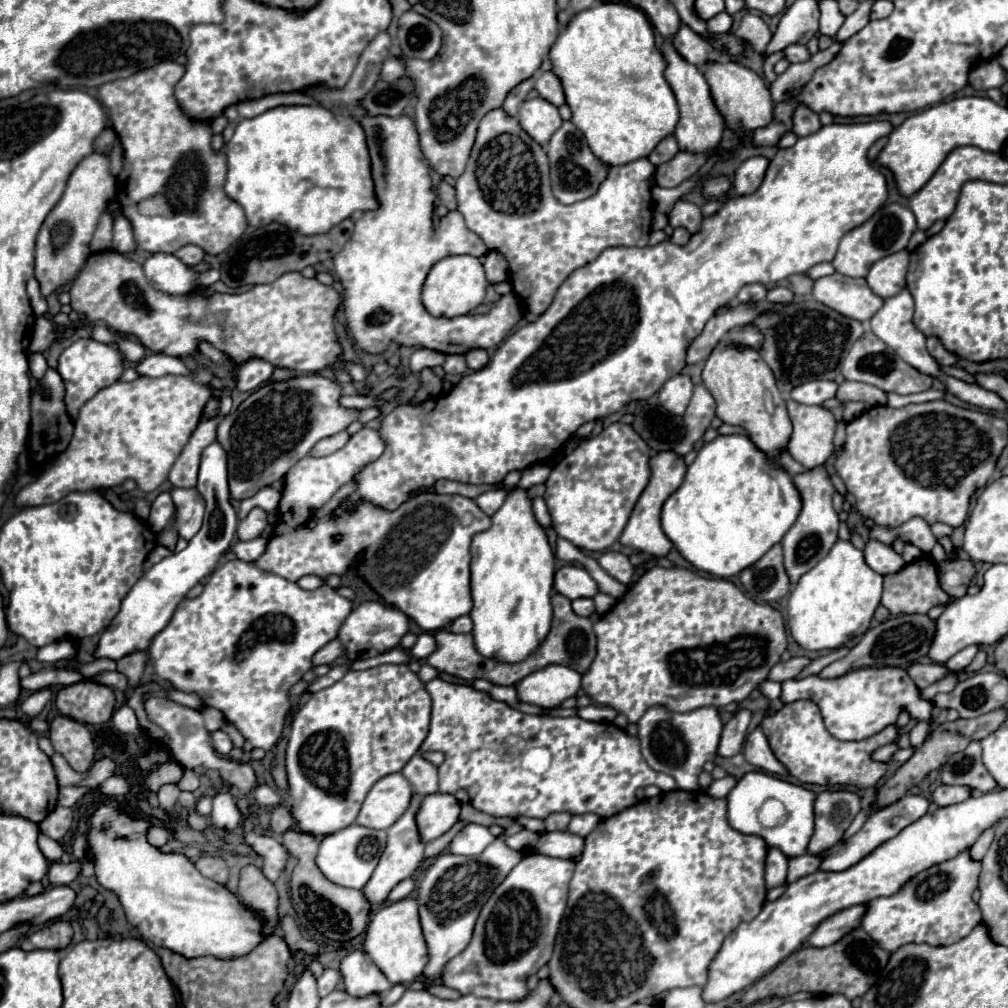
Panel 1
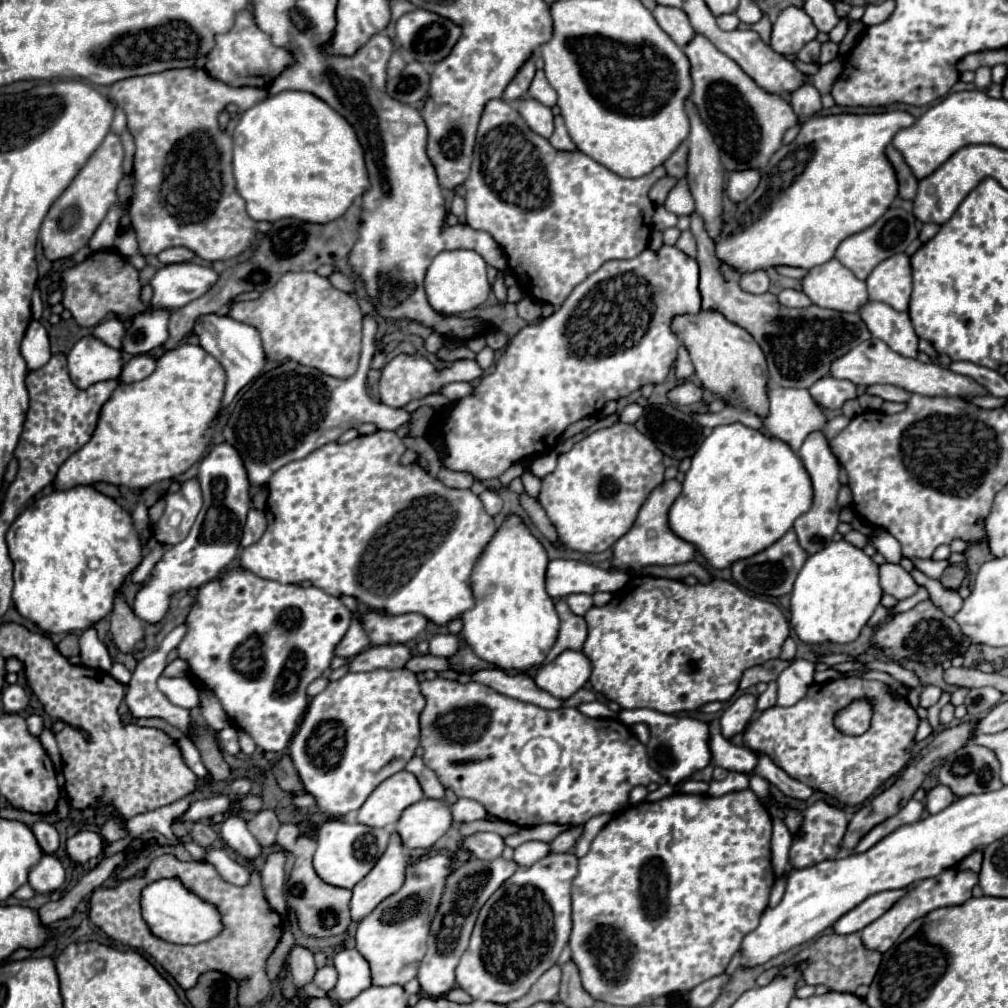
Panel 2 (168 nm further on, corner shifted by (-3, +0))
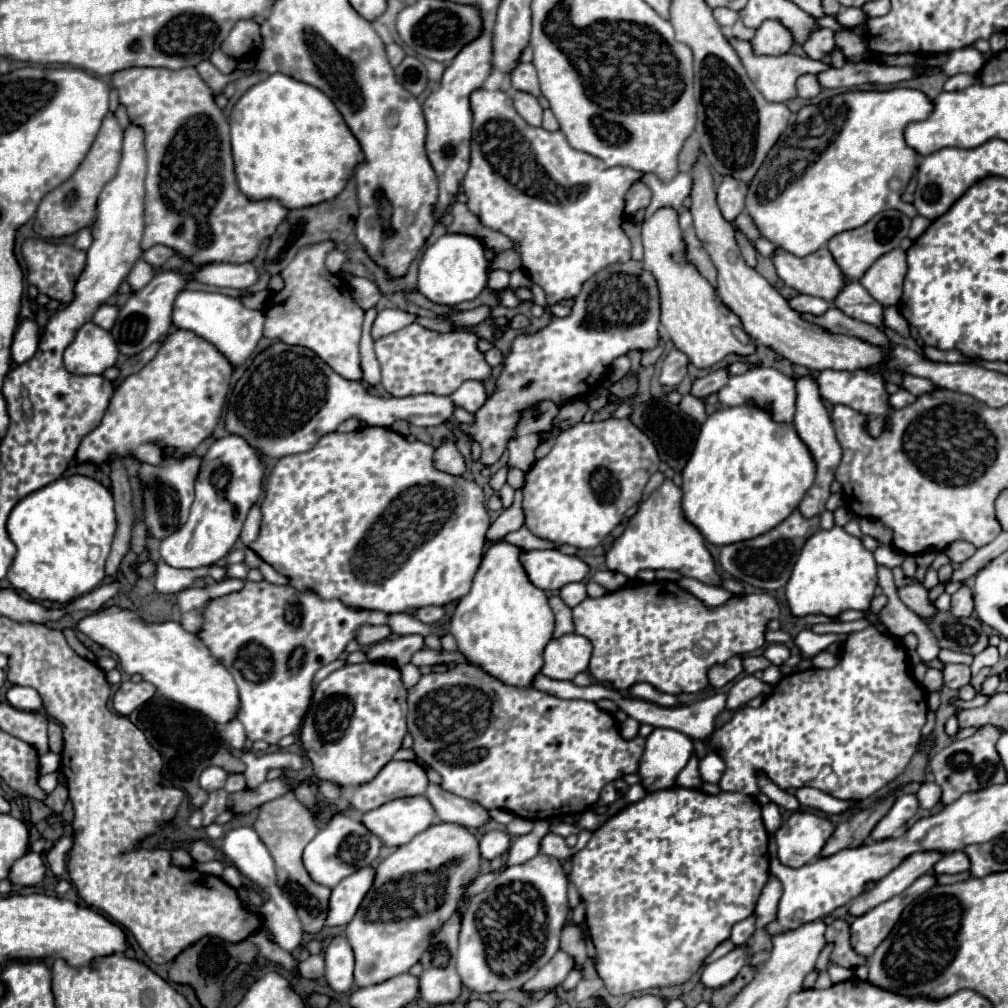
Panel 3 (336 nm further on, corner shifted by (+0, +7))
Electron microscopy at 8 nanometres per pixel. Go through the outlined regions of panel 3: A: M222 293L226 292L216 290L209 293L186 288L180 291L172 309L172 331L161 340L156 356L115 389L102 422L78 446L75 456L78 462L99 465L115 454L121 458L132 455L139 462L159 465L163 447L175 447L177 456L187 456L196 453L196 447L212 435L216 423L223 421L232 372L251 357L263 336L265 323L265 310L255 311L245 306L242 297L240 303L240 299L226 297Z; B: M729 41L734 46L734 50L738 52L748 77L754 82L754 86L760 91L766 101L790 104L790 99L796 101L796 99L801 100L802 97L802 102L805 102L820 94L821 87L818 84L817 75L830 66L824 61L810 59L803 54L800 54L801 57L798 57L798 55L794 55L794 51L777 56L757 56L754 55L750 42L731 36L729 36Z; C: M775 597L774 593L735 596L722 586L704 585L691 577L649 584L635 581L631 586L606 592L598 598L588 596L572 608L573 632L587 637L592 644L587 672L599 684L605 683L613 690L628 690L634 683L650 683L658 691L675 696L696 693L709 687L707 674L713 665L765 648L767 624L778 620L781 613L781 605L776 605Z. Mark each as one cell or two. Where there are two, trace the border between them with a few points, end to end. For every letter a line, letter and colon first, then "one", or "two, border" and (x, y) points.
A: two, border (173, 329), (185, 328), (205, 338), (227, 358), (233, 368)
B: two, border (816, 76), (805, 73), (795, 80), (797, 98)
C: two, border (675, 581), (682, 588), (694, 594), (708, 607), (719, 606), (734, 595)

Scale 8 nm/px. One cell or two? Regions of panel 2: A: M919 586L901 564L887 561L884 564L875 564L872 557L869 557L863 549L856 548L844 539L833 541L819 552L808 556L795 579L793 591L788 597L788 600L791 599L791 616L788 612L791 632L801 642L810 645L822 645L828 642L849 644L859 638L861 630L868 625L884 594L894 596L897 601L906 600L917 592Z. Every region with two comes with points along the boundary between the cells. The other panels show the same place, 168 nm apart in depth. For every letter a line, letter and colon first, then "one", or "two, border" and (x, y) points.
A: two, border (879, 565), (877, 571), (879, 585), (884, 593)

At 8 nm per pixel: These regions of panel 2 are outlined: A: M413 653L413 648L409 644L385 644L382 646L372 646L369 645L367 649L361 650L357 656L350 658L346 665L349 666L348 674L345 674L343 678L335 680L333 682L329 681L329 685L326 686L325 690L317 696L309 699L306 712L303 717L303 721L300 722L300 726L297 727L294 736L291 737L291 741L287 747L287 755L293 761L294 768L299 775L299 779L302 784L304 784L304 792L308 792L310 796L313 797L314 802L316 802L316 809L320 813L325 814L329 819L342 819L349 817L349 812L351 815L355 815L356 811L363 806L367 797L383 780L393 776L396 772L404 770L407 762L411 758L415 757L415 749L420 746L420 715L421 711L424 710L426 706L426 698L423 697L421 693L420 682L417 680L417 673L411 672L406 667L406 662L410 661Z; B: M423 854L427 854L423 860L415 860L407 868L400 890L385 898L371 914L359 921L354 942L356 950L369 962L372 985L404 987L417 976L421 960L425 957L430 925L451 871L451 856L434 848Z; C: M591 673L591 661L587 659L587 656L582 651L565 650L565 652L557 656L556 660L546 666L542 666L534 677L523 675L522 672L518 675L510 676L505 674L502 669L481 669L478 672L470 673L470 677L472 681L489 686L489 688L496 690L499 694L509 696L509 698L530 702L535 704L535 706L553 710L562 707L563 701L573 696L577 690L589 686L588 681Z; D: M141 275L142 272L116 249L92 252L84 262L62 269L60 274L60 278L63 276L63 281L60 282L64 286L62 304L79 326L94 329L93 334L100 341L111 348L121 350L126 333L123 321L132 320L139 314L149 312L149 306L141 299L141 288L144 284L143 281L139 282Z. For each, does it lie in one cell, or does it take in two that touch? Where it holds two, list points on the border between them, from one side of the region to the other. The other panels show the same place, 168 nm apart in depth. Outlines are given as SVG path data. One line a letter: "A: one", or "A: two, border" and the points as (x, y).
A: two, border (405, 667), (377, 668), (349, 672)
B: one
C: two, border (534, 677), (534, 682), (541, 689), (563, 700)
D: two, border (122, 321), (116, 317), (108, 316), (93, 328)

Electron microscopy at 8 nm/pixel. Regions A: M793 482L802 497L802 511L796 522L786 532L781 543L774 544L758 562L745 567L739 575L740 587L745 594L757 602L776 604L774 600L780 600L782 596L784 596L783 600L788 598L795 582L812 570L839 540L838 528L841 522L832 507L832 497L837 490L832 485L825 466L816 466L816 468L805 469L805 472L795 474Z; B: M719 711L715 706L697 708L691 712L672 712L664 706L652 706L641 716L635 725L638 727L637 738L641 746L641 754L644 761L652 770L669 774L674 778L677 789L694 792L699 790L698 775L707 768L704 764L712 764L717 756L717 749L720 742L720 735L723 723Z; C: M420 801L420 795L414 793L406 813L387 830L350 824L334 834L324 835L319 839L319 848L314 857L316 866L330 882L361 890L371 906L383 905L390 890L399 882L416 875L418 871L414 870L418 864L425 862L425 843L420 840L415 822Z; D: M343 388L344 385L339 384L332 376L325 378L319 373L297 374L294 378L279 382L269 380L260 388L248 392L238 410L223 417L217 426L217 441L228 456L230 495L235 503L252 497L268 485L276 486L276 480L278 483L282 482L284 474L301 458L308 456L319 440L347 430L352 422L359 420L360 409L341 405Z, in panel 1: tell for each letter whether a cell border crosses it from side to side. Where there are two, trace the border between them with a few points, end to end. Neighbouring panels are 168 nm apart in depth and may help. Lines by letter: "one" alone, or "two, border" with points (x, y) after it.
A: two, border (781, 543), (784, 569), (789, 581), (793, 584)
B: one
C: two, border (387, 830), (385, 846), (379, 855), (373, 872), (361, 889)
D: one

